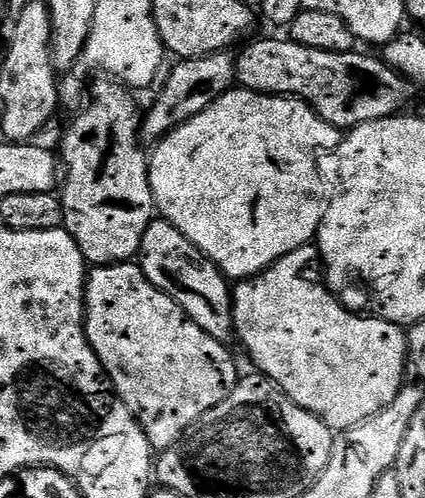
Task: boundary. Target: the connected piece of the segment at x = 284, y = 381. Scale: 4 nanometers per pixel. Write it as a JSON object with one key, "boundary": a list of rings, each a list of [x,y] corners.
{"boundary":[[[313,243],[300,246],[300,250],[292,250],[292,254],[284,254],[271,268],[266,268],[258,273],[257,276],[251,276],[249,280],[240,280],[233,285],[232,295],[234,298],[234,336],[242,339],[242,344],[246,347],[246,352],[250,355],[250,360],[255,364],[257,371],[261,375],[268,377],[273,384],[278,384],[280,390],[289,400],[296,402],[304,410],[311,412],[316,418],[320,418],[335,433],[346,431],[346,429],[363,424],[368,418],[372,418],[396,394],[402,387],[408,376],[408,365],[406,362],[406,332],[399,325],[388,322],[387,320],[377,320],[375,316],[363,316],[356,312],[349,312],[343,304],[339,304],[334,299],[333,292],[326,287],[325,283],[318,284],[314,279],[320,276],[320,257],[317,247]]]}

